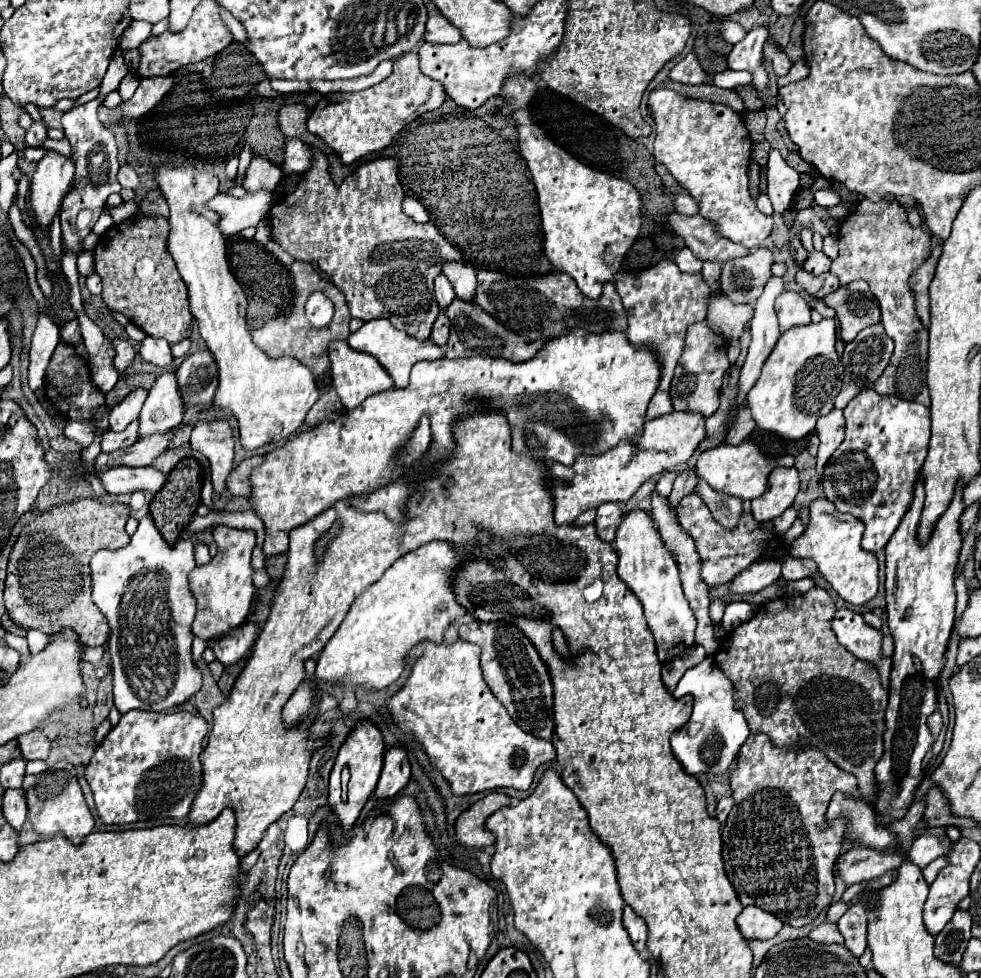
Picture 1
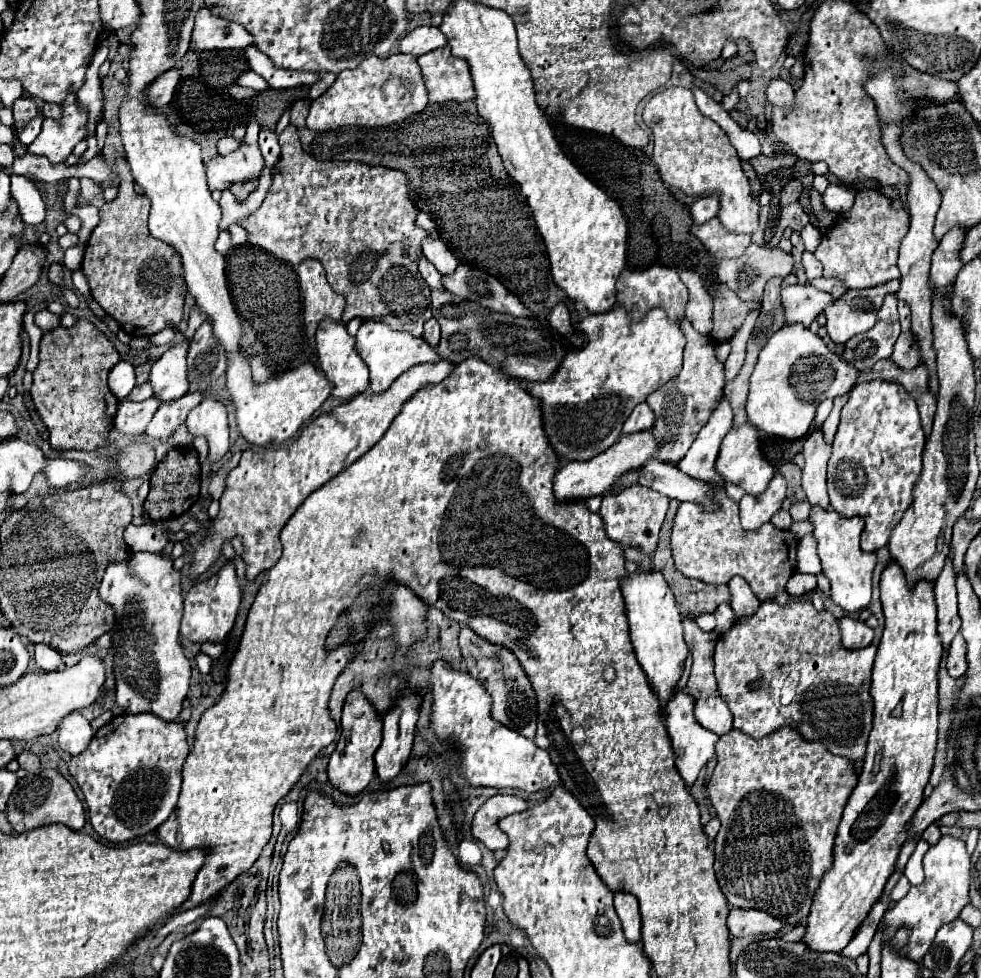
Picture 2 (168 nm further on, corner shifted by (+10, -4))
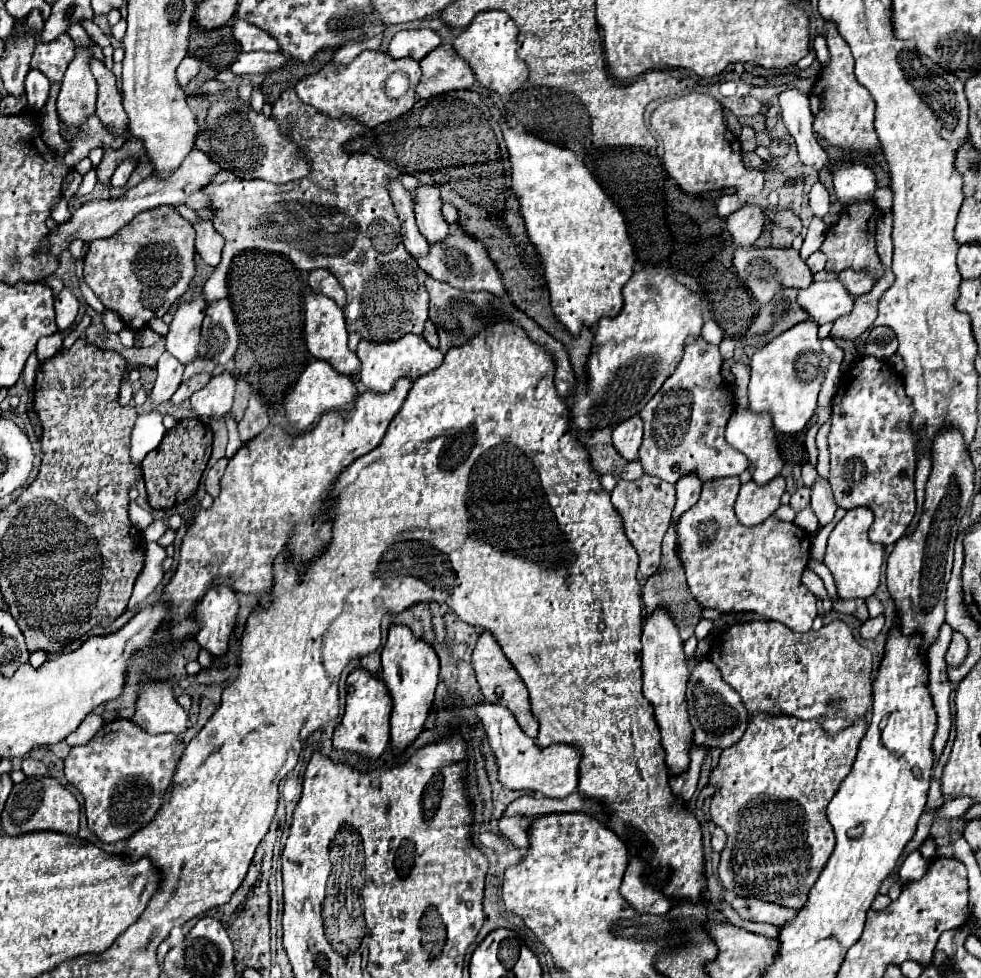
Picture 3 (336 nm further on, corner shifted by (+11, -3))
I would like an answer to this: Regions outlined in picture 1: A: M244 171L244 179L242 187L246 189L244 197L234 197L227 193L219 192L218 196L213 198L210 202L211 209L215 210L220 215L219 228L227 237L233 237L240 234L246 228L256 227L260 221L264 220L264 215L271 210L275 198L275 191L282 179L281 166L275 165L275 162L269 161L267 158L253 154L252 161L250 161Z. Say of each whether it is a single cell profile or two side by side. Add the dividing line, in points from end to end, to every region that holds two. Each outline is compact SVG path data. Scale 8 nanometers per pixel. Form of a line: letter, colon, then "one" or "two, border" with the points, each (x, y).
A: two, border (246, 192), (263, 188), (270, 189), (274, 193)

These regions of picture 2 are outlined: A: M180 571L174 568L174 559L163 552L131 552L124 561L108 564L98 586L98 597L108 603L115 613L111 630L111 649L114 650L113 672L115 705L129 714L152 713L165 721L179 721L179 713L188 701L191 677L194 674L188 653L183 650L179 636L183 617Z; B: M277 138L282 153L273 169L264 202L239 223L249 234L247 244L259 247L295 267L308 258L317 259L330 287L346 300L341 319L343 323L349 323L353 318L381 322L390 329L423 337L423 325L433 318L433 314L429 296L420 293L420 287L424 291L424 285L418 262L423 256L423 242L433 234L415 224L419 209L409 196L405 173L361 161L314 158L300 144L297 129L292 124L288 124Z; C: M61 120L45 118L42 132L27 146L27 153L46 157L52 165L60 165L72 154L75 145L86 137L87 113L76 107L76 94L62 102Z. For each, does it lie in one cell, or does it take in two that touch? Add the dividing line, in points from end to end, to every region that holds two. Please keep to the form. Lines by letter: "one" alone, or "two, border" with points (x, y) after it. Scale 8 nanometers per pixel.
A: one
B: one
C: one

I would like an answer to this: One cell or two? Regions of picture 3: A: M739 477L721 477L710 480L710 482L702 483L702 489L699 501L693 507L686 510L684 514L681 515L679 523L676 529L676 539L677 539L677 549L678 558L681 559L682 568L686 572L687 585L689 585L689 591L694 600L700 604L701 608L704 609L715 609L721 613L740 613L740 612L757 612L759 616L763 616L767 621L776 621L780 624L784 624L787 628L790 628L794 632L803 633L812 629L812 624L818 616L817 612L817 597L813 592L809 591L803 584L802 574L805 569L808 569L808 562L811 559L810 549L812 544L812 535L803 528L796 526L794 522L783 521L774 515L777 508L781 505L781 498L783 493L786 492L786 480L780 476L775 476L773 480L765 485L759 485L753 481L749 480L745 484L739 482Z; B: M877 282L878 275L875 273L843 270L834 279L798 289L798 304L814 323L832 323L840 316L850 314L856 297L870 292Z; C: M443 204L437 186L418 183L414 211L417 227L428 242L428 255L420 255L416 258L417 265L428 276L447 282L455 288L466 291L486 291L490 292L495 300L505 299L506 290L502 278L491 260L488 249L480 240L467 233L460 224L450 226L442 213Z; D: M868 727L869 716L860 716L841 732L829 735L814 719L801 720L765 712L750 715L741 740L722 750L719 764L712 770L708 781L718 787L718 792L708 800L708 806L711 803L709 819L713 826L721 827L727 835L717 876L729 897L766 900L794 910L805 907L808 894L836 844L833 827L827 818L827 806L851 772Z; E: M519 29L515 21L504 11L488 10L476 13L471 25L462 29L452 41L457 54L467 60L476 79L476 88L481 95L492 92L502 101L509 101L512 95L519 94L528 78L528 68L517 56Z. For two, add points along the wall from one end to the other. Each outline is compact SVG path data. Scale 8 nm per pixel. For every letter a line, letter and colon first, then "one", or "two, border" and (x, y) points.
A: two, border (742, 485), (733, 503), (733, 511), (742, 523), (755, 525), (773, 515)
B: two, border (835, 277), (845, 287), (855, 297)
C: two, border (451, 226), (449, 233), (444, 238), (428, 243)
D: one
E: one

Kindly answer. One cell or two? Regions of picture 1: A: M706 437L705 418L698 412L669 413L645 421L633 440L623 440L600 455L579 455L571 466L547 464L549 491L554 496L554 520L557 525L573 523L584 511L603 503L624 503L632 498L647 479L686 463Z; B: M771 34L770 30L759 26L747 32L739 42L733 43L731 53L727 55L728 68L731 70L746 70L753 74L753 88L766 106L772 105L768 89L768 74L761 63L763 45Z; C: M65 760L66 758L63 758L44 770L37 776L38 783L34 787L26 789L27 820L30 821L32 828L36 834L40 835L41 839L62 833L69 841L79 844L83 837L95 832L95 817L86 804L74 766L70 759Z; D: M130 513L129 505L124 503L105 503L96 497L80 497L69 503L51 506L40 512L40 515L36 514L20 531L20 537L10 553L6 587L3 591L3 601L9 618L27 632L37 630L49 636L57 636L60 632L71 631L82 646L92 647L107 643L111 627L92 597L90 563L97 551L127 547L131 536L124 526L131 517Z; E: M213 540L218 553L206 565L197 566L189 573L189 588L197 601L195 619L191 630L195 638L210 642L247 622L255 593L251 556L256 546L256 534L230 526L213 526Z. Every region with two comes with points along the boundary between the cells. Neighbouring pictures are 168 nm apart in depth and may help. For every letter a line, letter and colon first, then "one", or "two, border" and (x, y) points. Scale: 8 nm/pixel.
A: one
B: one
C: one
D: one
E: one

